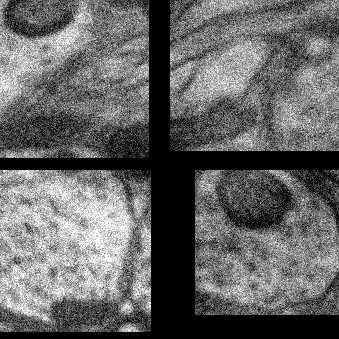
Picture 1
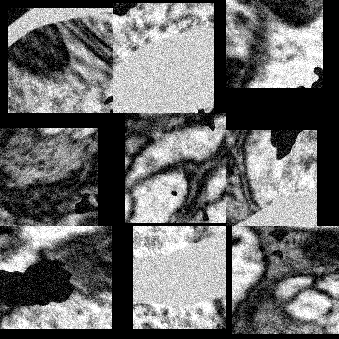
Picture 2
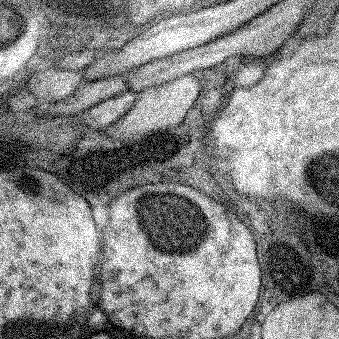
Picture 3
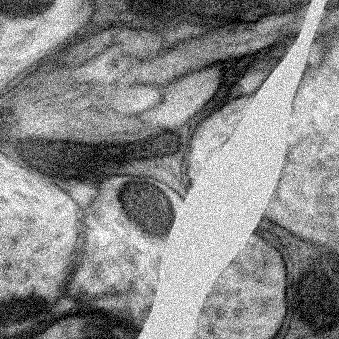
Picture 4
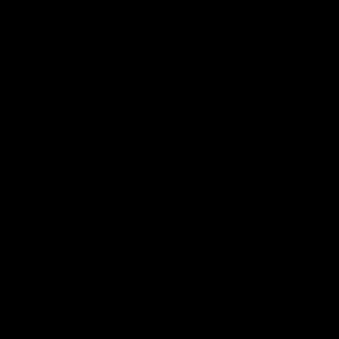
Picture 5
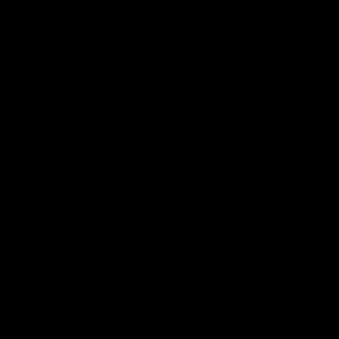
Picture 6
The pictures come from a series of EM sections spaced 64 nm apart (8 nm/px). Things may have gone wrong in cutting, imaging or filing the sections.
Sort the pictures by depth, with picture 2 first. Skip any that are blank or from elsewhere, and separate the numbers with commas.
2, 4, 1, 3

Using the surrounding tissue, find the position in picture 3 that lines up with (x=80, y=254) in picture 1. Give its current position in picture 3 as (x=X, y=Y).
(x=44, y=270)

